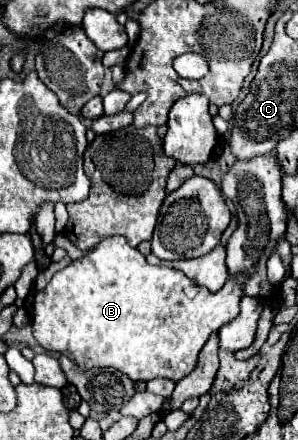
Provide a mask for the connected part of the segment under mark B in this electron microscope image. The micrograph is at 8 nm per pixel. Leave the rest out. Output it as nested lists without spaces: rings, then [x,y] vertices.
[[[106,237],[90,255],[58,271],[42,291],[34,293],[32,331],[46,351],[66,355],[80,369],[112,367],[128,375],[132,381],[164,377],[178,383],[196,367],[198,353],[208,337],[238,315],[238,305],[244,295],[244,275],[240,273],[240,277],[226,281],[226,285],[216,293],[200,289],[194,299],[186,297],[184,287],[186,275],[178,269],[154,267],[138,249],[130,247],[124,237]]]

